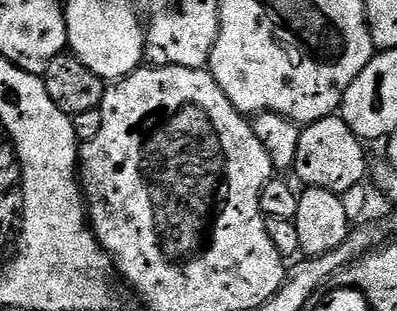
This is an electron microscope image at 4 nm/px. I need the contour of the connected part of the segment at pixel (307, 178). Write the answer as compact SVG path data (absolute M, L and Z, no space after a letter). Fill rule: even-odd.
M332 115L317 119L313 124L301 128L294 176L299 176L300 186L343 194L349 188L362 185L368 180L369 161L367 165L367 153L363 148L364 142L349 127L349 123L343 121L342 116Z

